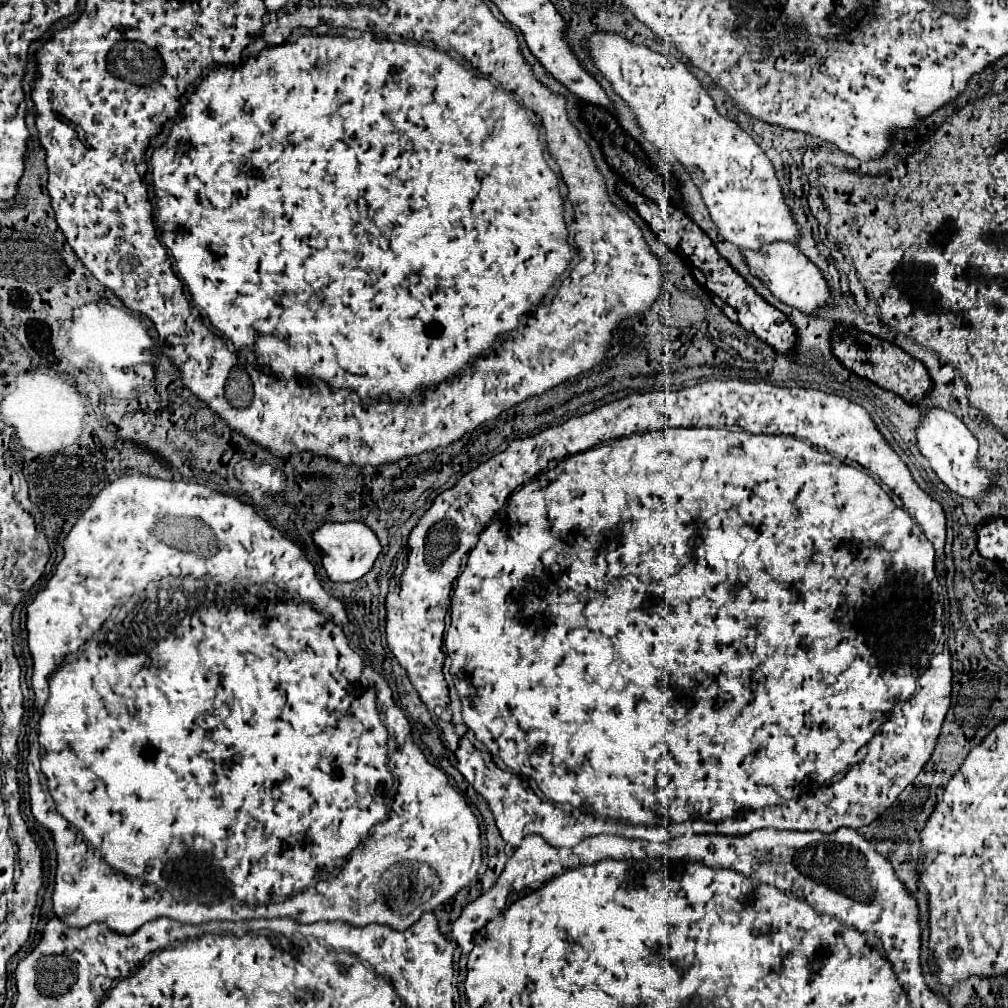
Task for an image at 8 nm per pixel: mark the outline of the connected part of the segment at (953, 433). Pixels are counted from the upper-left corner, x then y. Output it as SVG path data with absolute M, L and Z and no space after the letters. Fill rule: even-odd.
M944 408L926 410L916 426L916 440L920 454L928 460L930 468L950 490L966 498L982 498L990 492L992 474L974 464L978 454L978 442L972 436L972 432L964 426L964 422L956 418L952 412Z

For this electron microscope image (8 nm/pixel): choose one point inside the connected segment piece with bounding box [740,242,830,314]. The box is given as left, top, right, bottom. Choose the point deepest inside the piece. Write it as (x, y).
(786, 272)

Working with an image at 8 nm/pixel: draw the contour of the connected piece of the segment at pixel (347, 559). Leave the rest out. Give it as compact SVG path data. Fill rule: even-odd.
M328 522L322 528L318 528L312 538L318 544L318 548L324 552L322 562L324 562L324 568L328 572L328 578L332 582L360 580L372 568L374 560L378 558L378 554L382 550L376 534L362 522L344 522L344 524Z

